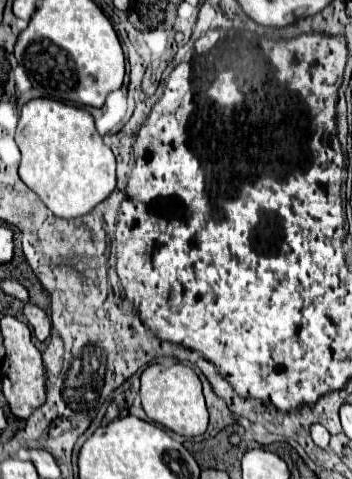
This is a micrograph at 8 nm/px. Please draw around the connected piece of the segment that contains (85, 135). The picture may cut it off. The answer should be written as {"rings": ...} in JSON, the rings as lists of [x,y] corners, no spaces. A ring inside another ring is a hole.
{"rings":[[[50,98],[26,102],[16,128],[16,144],[22,152],[20,178],[60,218],[90,212],[116,186],[116,158],[96,132],[92,116],[82,108]]]}

